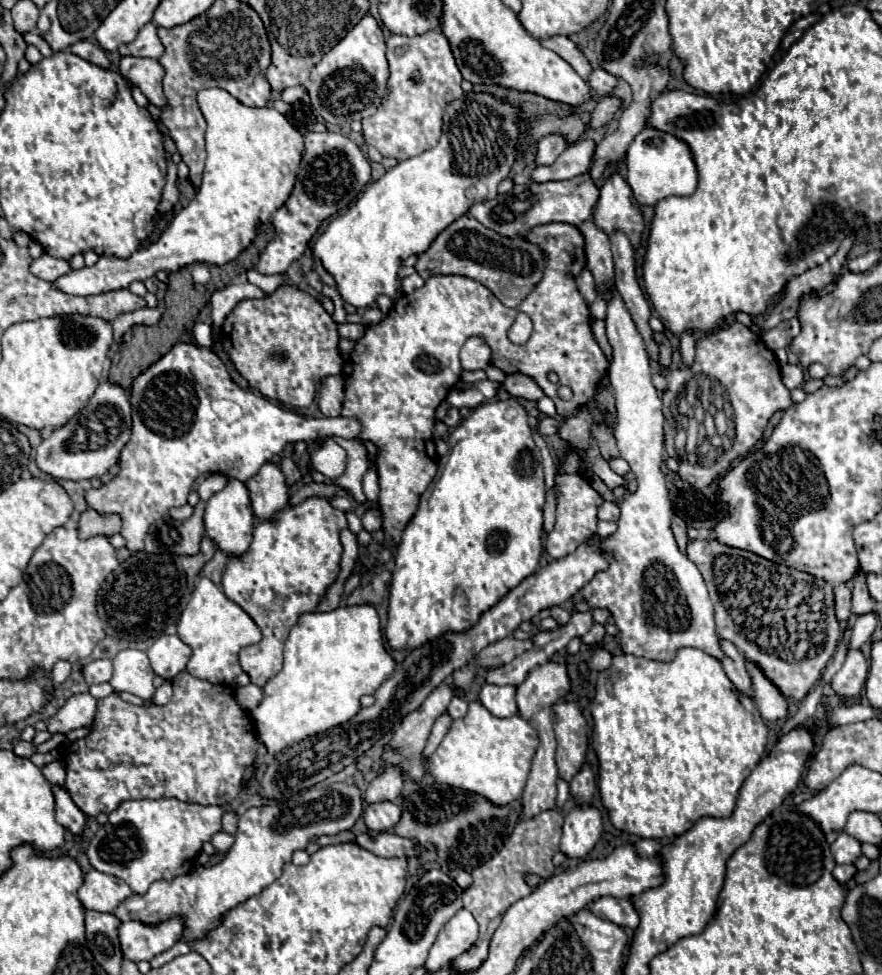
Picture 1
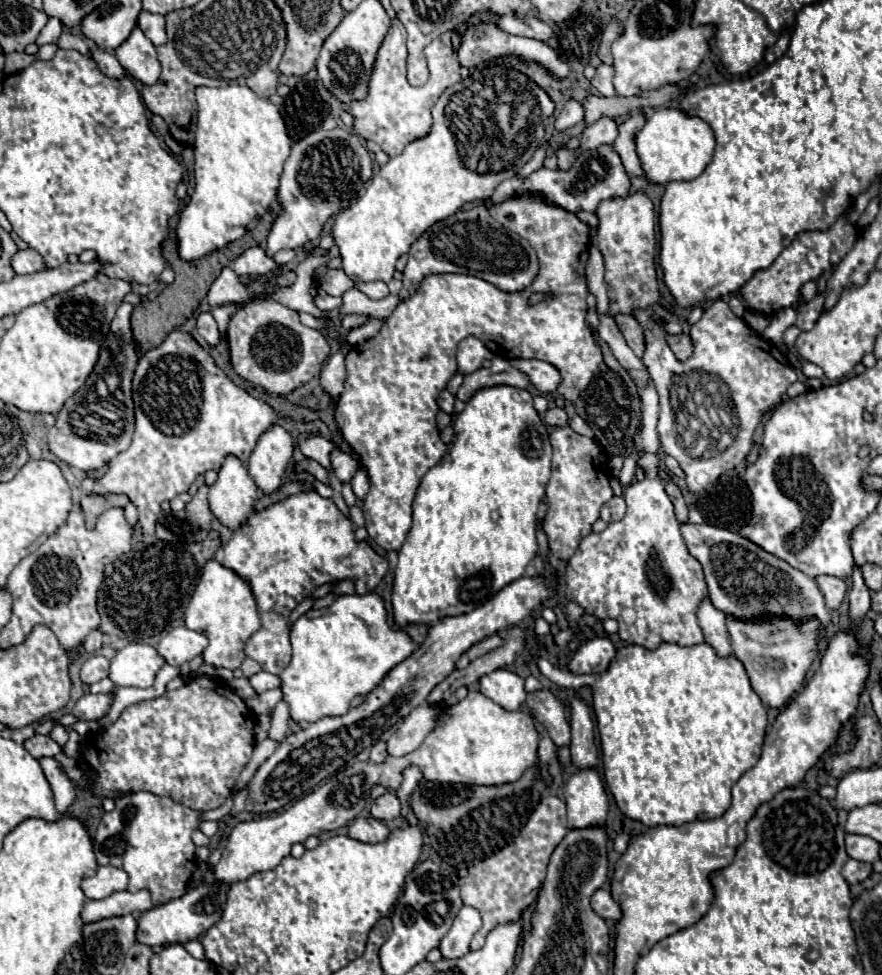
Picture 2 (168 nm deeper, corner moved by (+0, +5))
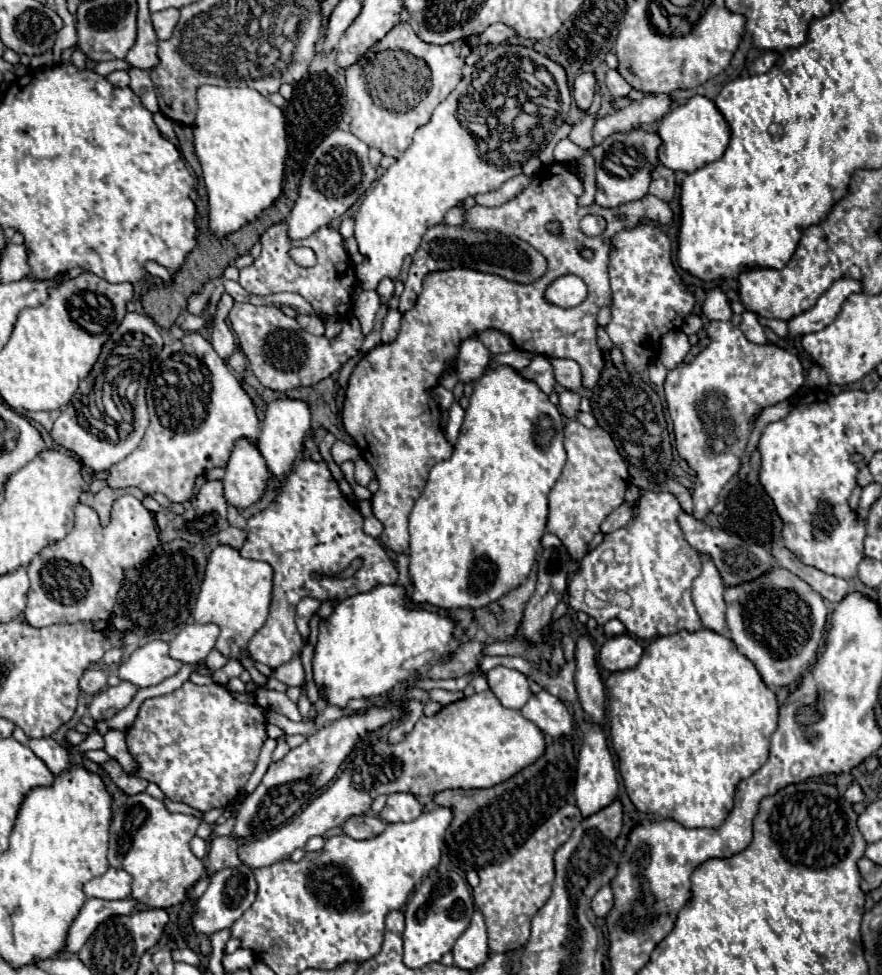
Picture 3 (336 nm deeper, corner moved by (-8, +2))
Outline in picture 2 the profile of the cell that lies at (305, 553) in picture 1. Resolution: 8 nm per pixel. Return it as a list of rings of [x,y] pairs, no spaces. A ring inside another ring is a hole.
[[[315,491],[297,493],[263,511],[255,511],[245,525],[233,531],[233,537],[223,547],[223,551],[223,565],[227,569],[233,569],[241,579],[249,583],[261,617],[261,629],[247,641],[245,655],[257,661],[263,671],[269,671],[273,675],[279,675],[291,661],[289,615],[305,597],[309,597],[317,587],[341,579],[355,579],[355,592],[363,595],[372,592],[387,573],[387,561],[379,557],[367,543],[357,543],[351,521],[337,509],[331,499],[323,499]]]

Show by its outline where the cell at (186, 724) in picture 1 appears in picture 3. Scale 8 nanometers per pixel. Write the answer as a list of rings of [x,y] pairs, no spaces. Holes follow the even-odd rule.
[[[189,680],[171,694],[145,700],[139,708],[137,720],[127,730],[129,752],[139,762],[137,776],[157,784],[169,800],[185,802],[201,812],[225,808],[241,796],[251,772],[257,766],[259,752],[265,740],[267,740],[265,708],[261,708],[259,704],[243,704],[235,700],[221,684],[197,686]]]

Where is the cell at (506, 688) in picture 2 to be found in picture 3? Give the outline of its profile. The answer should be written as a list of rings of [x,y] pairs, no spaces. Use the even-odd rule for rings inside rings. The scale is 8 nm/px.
[[[497,666],[497,668],[491,668],[485,676],[489,682],[489,688],[497,694],[501,704],[507,708],[521,710],[525,702],[531,698],[527,676],[521,674],[519,670]]]

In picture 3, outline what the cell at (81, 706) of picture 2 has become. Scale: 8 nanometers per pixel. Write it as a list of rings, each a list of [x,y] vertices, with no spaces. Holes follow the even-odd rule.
[[[119,682],[117,686],[109,686],[107,690],[99,692],[93,696],[91,706],[89,706],[89,714],[99,722],[99,720],[109,720],[113,718],[119,710],[123,710],[125,706],[129,706],[129,702],[133,700],[133,696],[137,694],[137,686],[129,684],[129,682]]]

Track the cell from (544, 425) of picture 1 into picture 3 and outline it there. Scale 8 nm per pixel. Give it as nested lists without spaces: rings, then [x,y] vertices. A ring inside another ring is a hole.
[[[565,390],[561,392],[559,396],[559,410],[565,418],[575,418],[577,412],[579,412],[579,402],[581,402],[581,396],[573,390]]]

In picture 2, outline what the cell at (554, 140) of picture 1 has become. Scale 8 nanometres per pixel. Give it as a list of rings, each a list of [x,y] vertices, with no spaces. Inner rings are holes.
[[[567,101],[567,105],[563,107],[561,115],[555,121],[555,131],[557,133],[567,133],[571,127],[575,127],[581,121],[583,121],[583,107],[581,107],[581,103]]]

